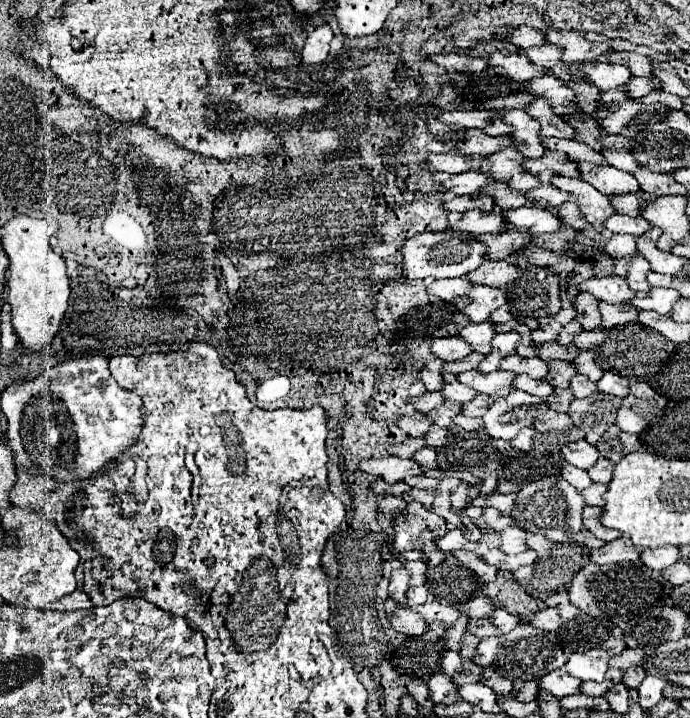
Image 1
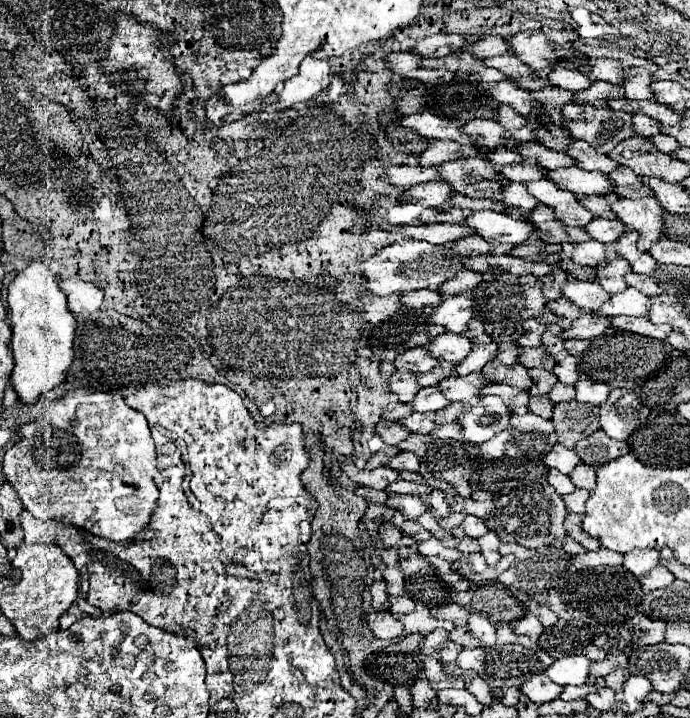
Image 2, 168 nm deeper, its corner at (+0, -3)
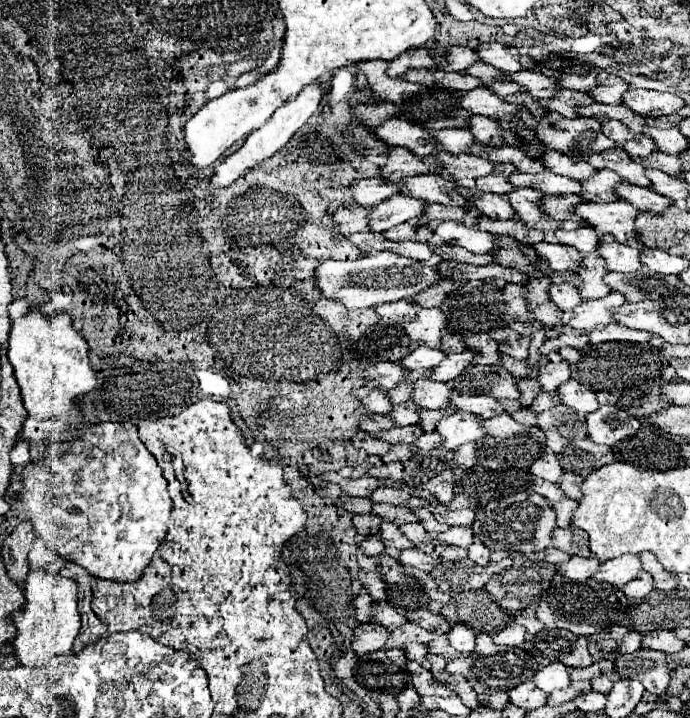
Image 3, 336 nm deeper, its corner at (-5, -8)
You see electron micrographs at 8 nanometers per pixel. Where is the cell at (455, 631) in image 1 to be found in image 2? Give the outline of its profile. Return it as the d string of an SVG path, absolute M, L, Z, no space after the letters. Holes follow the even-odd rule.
M440 628L440 630L434 630L432 634L428 634L426 640L424 640L422 654L432 656L432 658L438 658L438 654L440 654L440 646L442 646L442 642L448 640L448 636L450 636L450 632L448 632L446 628Z

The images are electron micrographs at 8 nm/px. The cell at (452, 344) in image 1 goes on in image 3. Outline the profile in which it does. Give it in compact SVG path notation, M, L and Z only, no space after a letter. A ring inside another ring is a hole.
M385 361L385 363L375 363L371 365L363 377L367 381L373 381L375 387L379 389L391 389L395 387L399 381L403 381L405 377L405 369L401 367L401 363L391 363L391 361Z

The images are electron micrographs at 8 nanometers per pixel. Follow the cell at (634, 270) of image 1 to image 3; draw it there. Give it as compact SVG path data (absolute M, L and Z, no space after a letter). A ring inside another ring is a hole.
M589 253L579 261L579 267L575 267L575 273L581 277L579 295L583 299L601 299L605 297L611 289L603 283L605 271L605 261L599 259L599 255Z

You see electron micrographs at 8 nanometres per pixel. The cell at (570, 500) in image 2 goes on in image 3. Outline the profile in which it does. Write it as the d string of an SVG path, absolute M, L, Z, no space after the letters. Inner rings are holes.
M567 497L551 505L551 509L557 513L557 527L569 527L569 515L573 515L573 507L577 507L577 501Z

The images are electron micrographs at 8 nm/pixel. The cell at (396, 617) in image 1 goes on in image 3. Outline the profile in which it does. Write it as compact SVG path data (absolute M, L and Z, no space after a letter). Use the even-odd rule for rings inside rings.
M379 623L357 625L353 639L351 639L351 647L357 655L379 651L379 649L383 649L387 637L389 637L389 631L385 627L381 627Z

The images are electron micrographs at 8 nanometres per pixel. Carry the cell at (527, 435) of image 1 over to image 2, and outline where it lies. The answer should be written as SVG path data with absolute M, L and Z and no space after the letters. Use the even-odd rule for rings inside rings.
M504 430L490 440L479 444L480 452L486 456L487 460L503 458L508 452L507 444L510 442L510 438L512 438L510 430Z

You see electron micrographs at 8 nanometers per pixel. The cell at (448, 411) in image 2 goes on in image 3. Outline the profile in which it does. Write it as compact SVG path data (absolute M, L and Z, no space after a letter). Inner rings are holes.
M421 409L421 411L419 411L419 421L417 421L417 425L419 425L423 431L433 431L439 417L441 417L441 411Z

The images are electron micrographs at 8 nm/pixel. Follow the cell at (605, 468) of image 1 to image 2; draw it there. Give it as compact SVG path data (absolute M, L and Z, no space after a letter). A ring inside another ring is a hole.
M578 464L574 468L574 472L570 474L570 478L578 488L586 488L586 490L594 490L596 488L596 468L594 466Z

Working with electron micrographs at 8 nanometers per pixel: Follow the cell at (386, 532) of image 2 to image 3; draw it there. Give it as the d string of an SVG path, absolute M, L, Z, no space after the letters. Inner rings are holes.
M369 535L365 541L359 543L359 551L365 555L383 555L385 545L381 543L381 539L377 535Z

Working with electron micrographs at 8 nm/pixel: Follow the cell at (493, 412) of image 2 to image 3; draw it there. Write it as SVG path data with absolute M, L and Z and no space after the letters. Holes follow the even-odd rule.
M455 411L439 419L435 431L441 435L441 443L445 449L457 449L467 441L481 441L485 435L481 431L481 419L463 411Z

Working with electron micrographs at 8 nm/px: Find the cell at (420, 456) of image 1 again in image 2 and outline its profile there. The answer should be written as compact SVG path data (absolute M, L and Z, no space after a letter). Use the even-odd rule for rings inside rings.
M400 452L398 456L390 458L388 466L396 468L396 470L418 470L420 468L420 456L416 456L414 452Z

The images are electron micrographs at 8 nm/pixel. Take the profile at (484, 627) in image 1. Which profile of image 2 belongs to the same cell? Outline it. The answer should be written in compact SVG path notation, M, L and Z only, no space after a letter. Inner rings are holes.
M456 626L454 630L450 630L450 640L462 644L464 648L482 646L482 640L478 640L476 636L472 636L472 632L468 630L468 626Z

